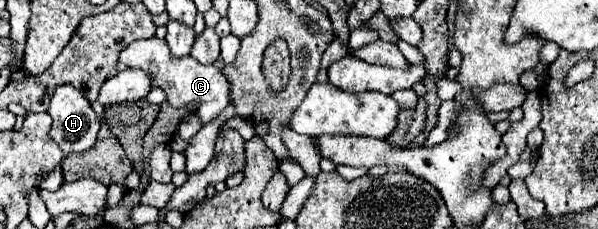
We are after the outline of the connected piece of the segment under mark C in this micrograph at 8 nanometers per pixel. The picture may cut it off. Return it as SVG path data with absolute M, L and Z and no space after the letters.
M150 37L132 41L128 47L120 53L120 63L130 69L142 69L148 75L152 75L152 85L160 87L166 93L166 101L180 109L180 107L196 107L196 115L200 117L202 125L208 125L214 121L222 109L228 105L228 81L220 73L216 65L202 65L192 57L180 57L172 59L170 49L164 39Z

